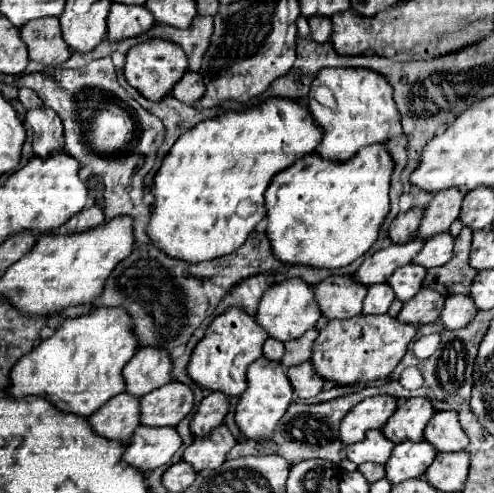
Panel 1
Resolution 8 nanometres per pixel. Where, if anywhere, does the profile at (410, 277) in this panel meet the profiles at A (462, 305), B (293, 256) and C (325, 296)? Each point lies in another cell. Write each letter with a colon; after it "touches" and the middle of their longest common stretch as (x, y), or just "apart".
A: apart
B: apart
C: apart

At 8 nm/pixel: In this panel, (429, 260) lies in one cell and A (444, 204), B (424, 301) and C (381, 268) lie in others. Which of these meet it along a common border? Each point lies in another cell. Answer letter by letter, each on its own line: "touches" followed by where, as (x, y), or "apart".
A: touches (436, 235)
B: apart
C: touches (419, 251)

